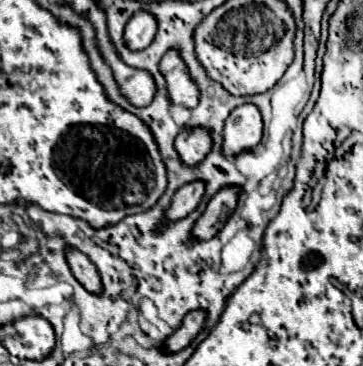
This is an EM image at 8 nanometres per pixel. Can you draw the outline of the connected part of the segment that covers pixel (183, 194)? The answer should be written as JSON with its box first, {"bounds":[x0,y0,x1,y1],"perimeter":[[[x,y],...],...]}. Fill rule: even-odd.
{"bounds":[165,181,205,221],"perimeter":[[[191,181],[183,187],[177,189],[177,193],[173,195],[173,201],[171,201],[171,207],[165,211],[165,217],[167,221],[175,221],[175,219],[183,219],[185,215],[189,215],[201,201],[205,193],[205,185],[203,181]]]}

